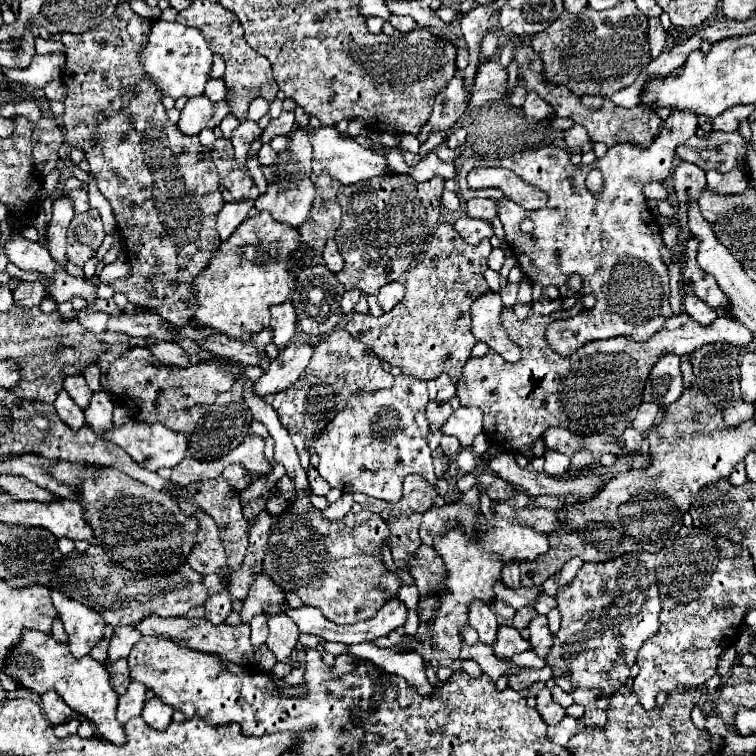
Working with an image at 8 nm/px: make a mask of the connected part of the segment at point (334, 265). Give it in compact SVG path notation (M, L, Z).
M328 240L326 242L326 248L324 248L324 264L330 272L340 272L344 268L344 260L336 248L336 242L334 240Z

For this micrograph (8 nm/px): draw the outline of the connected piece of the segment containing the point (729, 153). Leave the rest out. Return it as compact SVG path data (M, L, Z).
M708 132L704 138L692 136L676 148L676 154L702 170L730 172L736 166L746 168L746 144L738 132Z

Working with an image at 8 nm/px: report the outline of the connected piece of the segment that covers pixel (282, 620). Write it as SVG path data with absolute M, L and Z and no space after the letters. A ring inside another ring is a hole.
M276 614L276 616L270 616L268 628L270 628L270 634L268 634L266 646L276 654L278 662L290 662L290 652L294 650L300 636L298 626L294 624L294 620L290 620L290 616Z

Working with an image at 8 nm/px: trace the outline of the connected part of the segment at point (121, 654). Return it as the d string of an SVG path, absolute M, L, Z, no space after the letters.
M118 626L110 638L108 646L108 660L126 658L132 650L132 646L142 638L142 634L136 630L136 626Z

